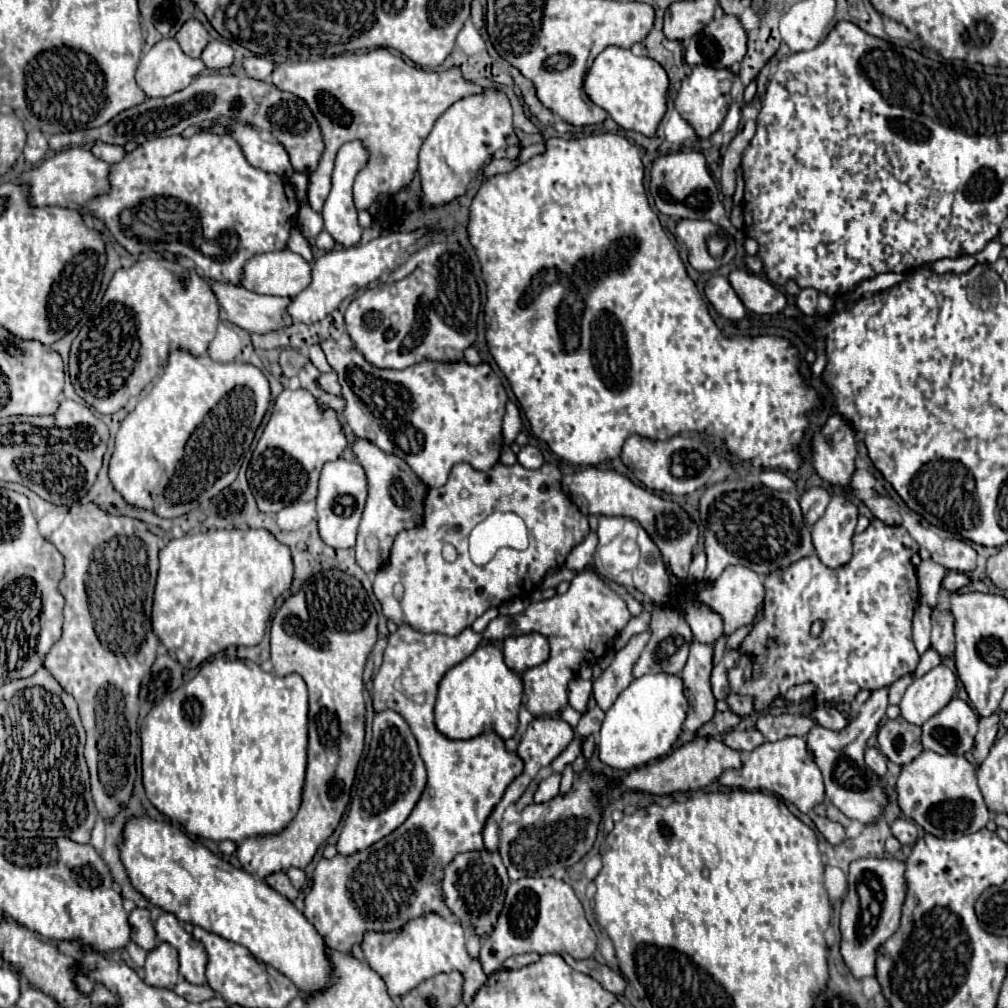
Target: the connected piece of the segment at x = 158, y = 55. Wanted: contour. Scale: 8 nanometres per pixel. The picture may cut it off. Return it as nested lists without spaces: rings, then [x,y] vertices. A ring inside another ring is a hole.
[[[168,38],[154,44],[154,48],[140,60],[136,70],[136,84],[144,90],[146,98],[164,98],[168,94],[184,90],[204,68],[204,62],[186,56],[180,50],[180,44],[174,38]]]

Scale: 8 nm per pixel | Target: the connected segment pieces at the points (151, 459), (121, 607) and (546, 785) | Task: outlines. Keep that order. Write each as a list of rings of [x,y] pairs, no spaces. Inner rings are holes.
[[[184,350],[172,352],[150,394],[126,416],[116,434],[116,446],[108,464],[108,478],[114,490],[130,506],[150,510],[158,518],[178,518],[206,506],[210,498],[236,480],[254,432],[268,410],[268,402],[270,386],[258,368],[242,362],[220,364],[208,356],[192,356]]]
[[[84,504],[64,516],[50,542],[64,556],[60,592],[66,598],[66,608],[62,638],[48,652],[44,666],[78,702],[88,736],[84,756],[90,768],[92,796],[100,816],[112,818],[134,788],[138,692],[160,644],[150,626],[158,538],[140,520],[112,516],[94,504]]]
[[[550,774],[546,780],[540,782],[534,794],[534,802],[548,802],[554,796],[558,796],[558,792],[560,792],[560,774]]]

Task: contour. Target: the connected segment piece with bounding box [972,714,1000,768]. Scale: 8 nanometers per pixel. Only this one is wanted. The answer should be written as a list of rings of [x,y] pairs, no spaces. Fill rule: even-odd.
[[[992,714],[988,718],[982,718],[978,724],[978,734],[976,734],[976,744],[972,750],[974,756],[974,766],[980,768],[980,762],[984,762],[984,758],[988,756],[988,750],[992,748],[994,740],[996,740],[996,732],[998,732],[998,714]]]

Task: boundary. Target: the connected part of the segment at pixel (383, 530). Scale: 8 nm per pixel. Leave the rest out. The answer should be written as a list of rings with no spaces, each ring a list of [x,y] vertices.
[[[356,438],[352,444],[352,454],[360,466],[364,466],[366,480],[368,480],[368,500],[362,514],[362,522],[358,528],[358,542],[356,542],[356,562],[364,572],[376,572],[388,564],[390,546],[400,530],[416,528],[422,524],[424,508],[422,496],[418,498],[418,490],[422,482],[410,470],[410,466],[394,456],[382,452],[378,446],[364,438]]]

